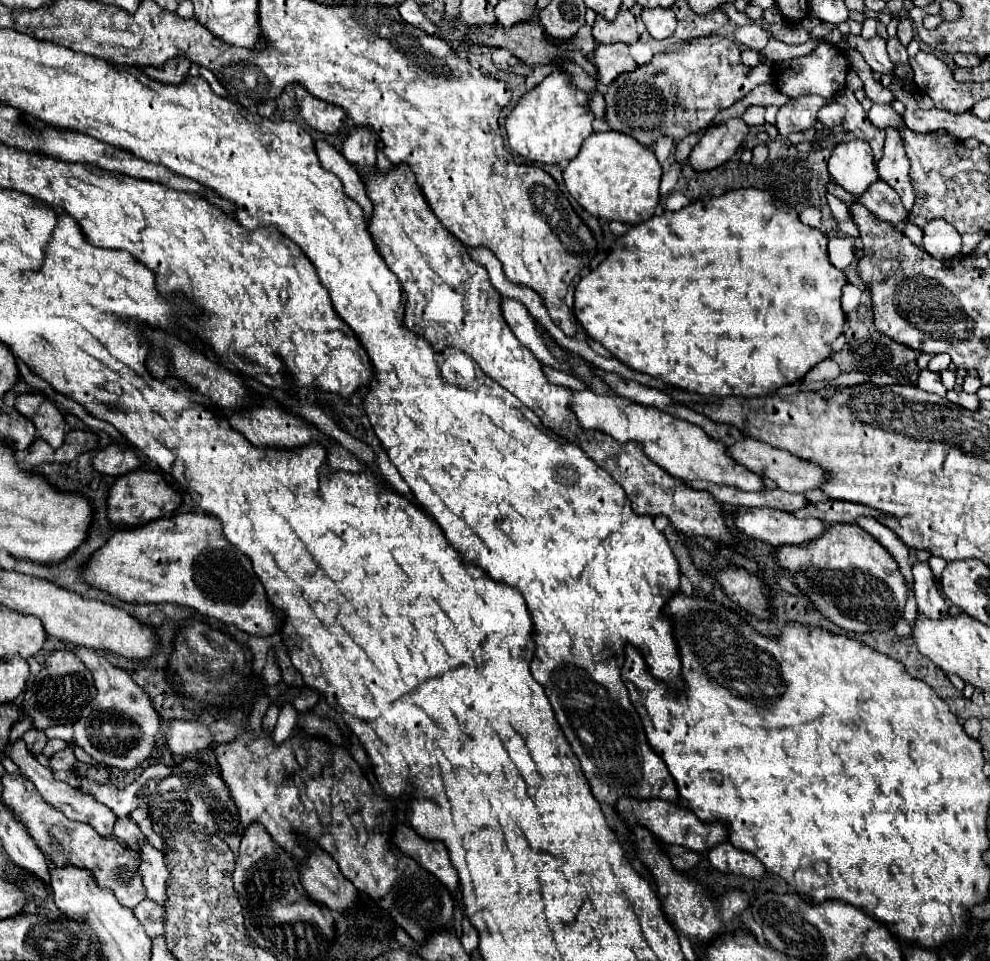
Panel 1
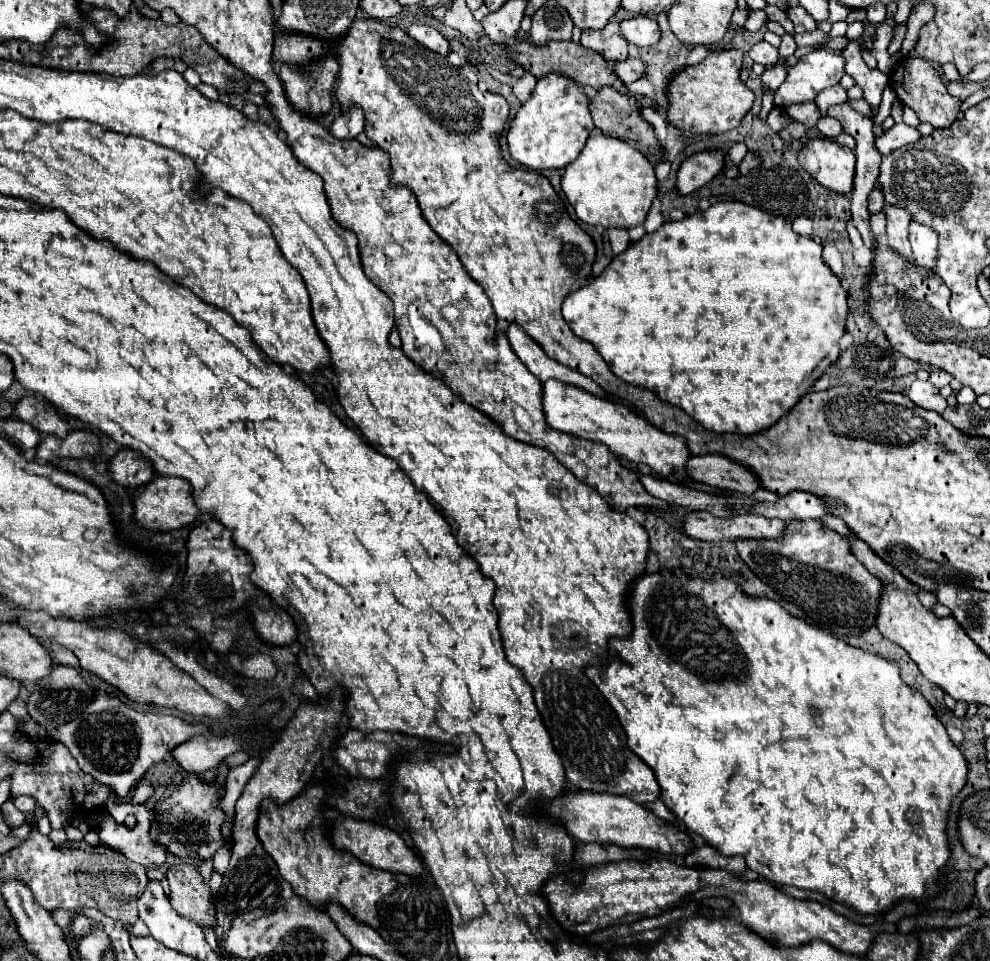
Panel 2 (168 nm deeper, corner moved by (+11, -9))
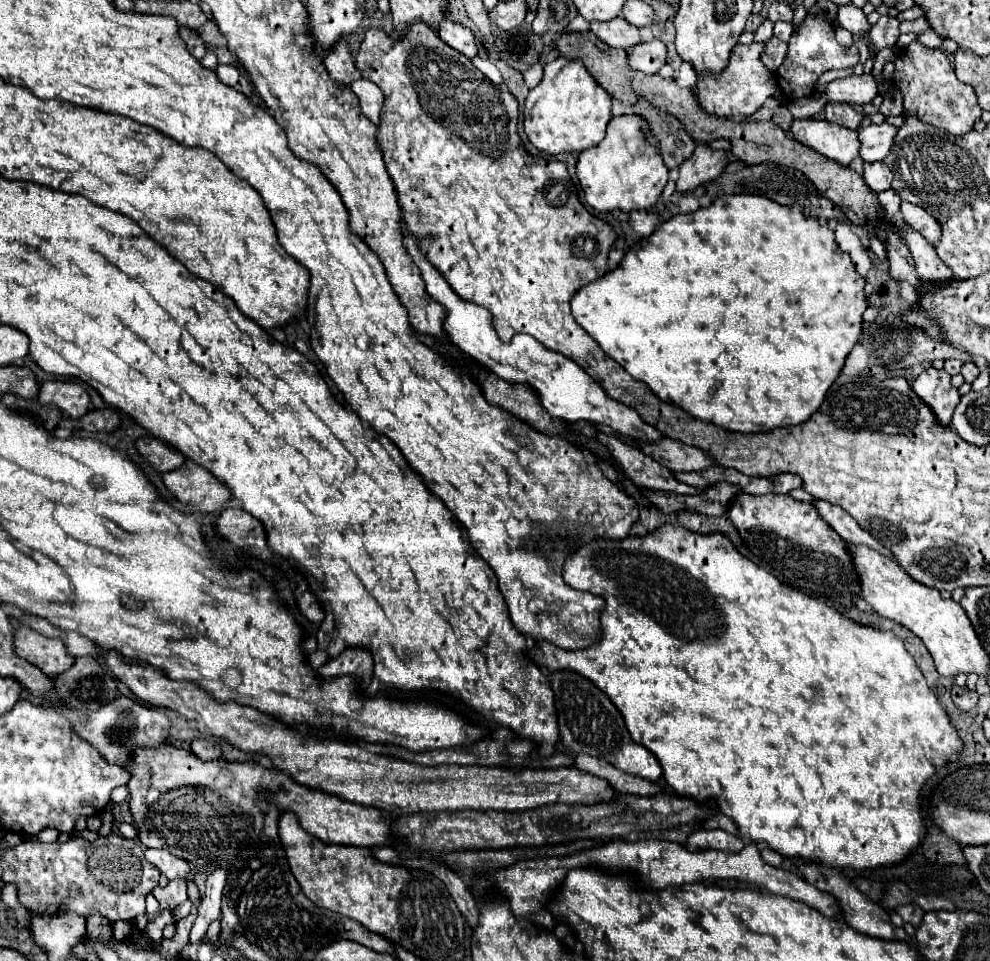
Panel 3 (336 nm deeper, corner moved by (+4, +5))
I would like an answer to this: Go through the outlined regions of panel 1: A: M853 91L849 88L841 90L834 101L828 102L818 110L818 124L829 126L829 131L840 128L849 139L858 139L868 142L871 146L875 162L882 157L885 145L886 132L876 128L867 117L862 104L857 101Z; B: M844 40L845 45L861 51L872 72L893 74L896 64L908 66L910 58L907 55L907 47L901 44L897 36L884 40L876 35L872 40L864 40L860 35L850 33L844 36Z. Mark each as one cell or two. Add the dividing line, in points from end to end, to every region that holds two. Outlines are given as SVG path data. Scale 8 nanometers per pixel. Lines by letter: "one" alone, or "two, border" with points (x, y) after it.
A: two, border (833, 101), (841, 104), (845, 110), (844, 117), (839, 124), (840, 127)
B: two, border (886, 40), (886, 52), (895, 64)

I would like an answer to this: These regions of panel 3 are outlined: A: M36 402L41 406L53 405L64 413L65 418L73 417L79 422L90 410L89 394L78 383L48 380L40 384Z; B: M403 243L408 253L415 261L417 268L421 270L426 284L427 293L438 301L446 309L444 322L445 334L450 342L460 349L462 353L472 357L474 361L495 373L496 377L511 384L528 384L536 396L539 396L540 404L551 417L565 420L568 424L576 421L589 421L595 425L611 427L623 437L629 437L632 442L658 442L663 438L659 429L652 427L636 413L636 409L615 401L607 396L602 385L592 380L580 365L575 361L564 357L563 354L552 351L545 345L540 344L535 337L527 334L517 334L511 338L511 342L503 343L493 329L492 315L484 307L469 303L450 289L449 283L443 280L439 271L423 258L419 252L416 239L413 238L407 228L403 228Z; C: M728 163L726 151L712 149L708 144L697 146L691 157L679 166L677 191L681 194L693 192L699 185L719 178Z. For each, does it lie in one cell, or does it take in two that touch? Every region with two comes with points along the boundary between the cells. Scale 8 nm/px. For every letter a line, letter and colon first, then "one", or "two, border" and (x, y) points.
A: one
B: one
C: one

